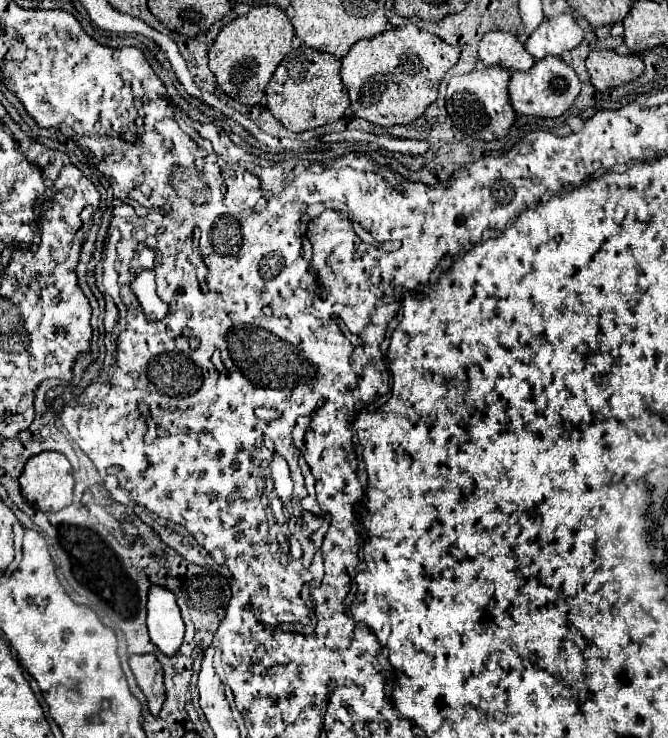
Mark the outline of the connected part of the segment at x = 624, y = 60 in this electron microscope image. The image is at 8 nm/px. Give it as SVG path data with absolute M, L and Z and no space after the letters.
M590 51L586 69L592 85L598 91L608 91L634 81L644 71L644 63L636 53L618 55L616 51Z

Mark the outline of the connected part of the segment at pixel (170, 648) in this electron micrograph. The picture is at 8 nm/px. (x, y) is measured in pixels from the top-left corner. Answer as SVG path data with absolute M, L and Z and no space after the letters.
M158 585L148 593L148 631L152 643L164 655L174 655L184 641L184 621L176 599L168 589Z

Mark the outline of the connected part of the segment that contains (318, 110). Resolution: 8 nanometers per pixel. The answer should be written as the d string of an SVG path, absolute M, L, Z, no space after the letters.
M298 47L280 61L266 87L266 97L266 107L290 131L310 131L334 123L350 107L348 91L340 79L340 59L310 47Z

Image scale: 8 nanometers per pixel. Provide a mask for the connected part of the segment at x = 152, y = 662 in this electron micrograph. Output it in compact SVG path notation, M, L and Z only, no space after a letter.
M130 655L130 667L136 675L138 687L148 699L148 709L152 715L158 715L164 703L164 683L162 667L154 655Z

